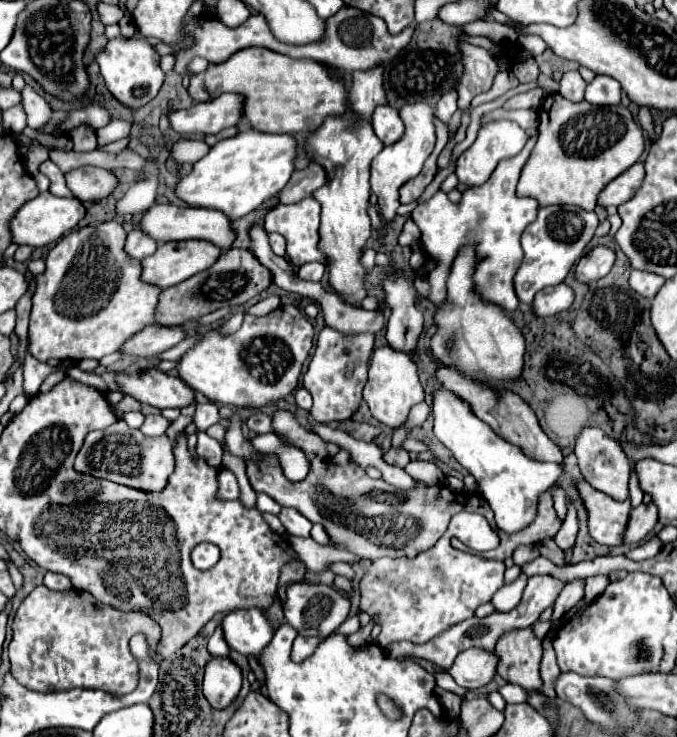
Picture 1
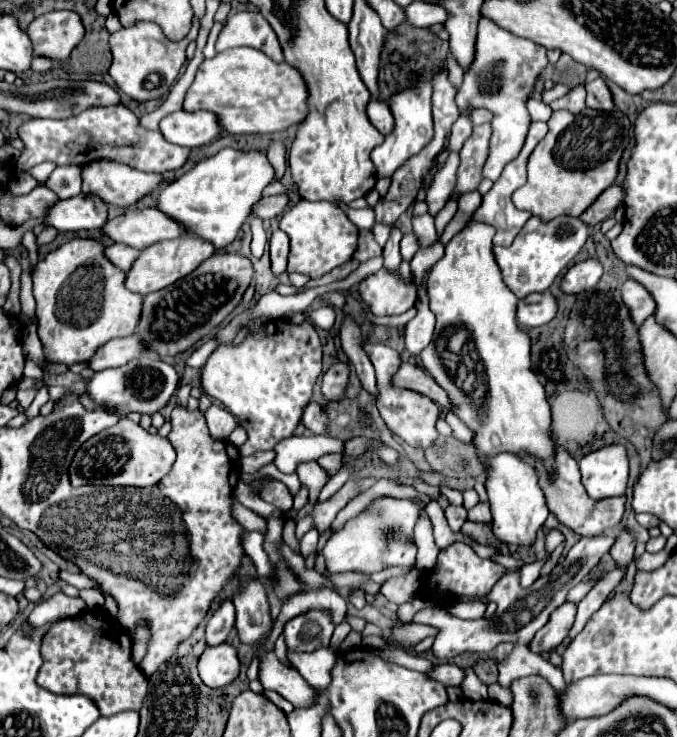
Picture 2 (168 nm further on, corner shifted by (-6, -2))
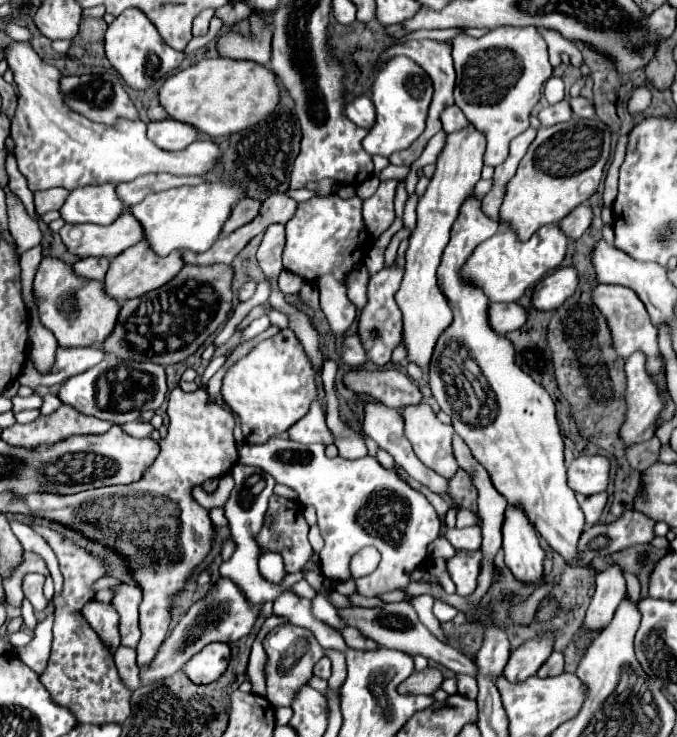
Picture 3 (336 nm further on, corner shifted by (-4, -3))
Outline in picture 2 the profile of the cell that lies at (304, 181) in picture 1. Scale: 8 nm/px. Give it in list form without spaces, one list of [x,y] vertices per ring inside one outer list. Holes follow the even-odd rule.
[[[262,196],[254,206],[252,206],[252,212],[250,216],[254,218],[260,218],[260,220],[270,220],[270,218],[276,218],[282,214],[282,210],[286,208],[288,204],[288,196]]]

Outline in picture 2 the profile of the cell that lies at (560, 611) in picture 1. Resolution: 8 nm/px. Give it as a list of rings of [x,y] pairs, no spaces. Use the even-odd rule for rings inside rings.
[[[564,602],[558,610],[550,614],[550,620],[546,622],[546,626],[534,634],[530,650],[534,654],[544,654],[556,648],[568,636],[568,630],[574,624],[574,616],[576,616],[576,604]]]

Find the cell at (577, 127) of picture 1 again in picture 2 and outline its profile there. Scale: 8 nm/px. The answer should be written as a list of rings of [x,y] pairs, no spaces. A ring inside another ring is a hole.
[[[588,108],[580,114],[570,114],[568,110],[552,112],[548,134],[528,158],[528,180],[512,194],[514,206],[538,216],[542,222],[550,222],[562,214],[580,216],[616,180],[624,140],[628,142],[622,136],[620,118],[614,114],[600,114]]]

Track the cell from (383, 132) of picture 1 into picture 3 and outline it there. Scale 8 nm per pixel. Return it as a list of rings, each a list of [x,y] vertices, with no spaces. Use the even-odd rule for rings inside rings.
[[[358,97],[352,103],[348,103],[346,107],[346,115],[348,119],[352,119],[358,127],[370,129],[374,125],[376,119],[376,111],[374,111],[374,103],[370,97]]]

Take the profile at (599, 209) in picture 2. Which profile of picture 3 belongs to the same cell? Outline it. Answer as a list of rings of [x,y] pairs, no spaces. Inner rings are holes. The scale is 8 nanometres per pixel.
[[[582,203],[580,207],[576,207],[570,215],[566,215],[566,219],[562,219],[558,225],[562,227],[562,231],[572,239],[576,241],[592,223],[592,207],[590,203]]]

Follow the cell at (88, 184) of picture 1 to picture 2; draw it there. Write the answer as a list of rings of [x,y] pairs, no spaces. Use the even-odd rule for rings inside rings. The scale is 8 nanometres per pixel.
[[[92,162],[82,170],[82,192],[96,194],[104,202],[122,208],[160,190],[162,182],[162,174],[132,170],[116,162]]]

